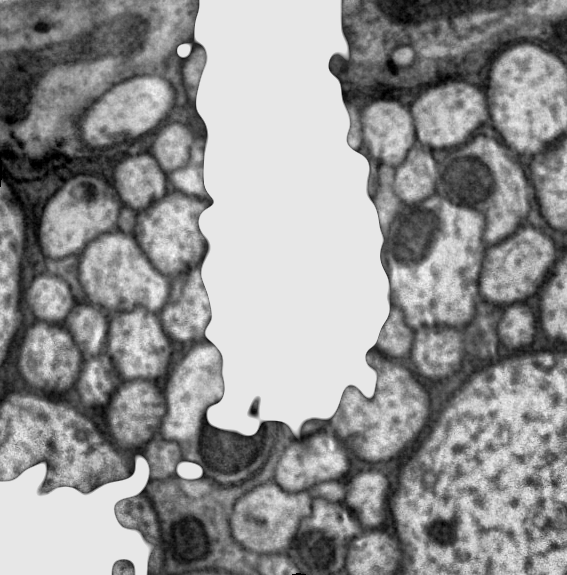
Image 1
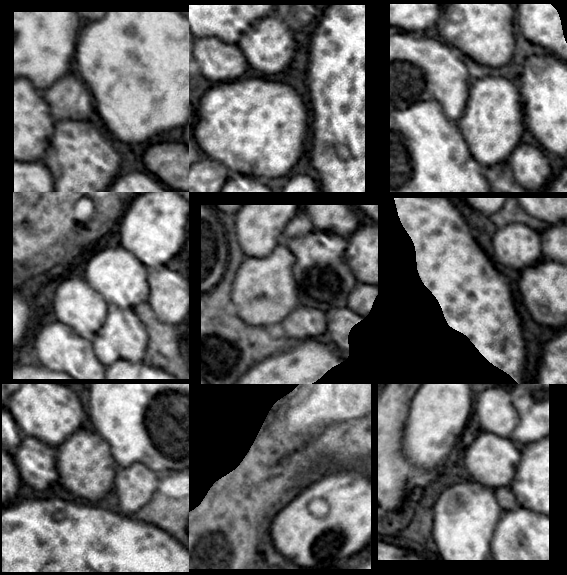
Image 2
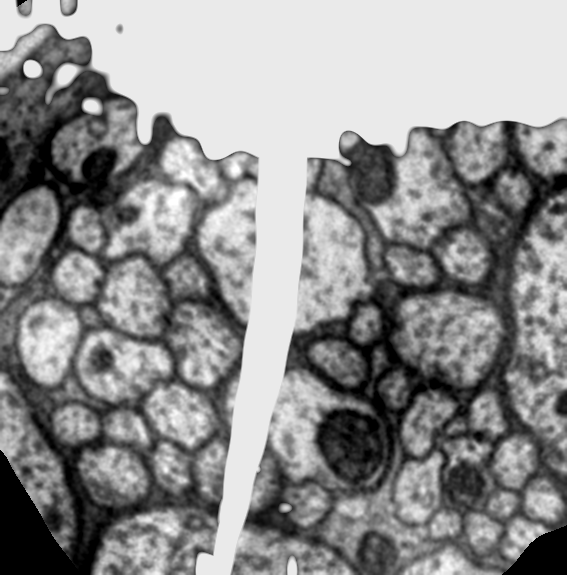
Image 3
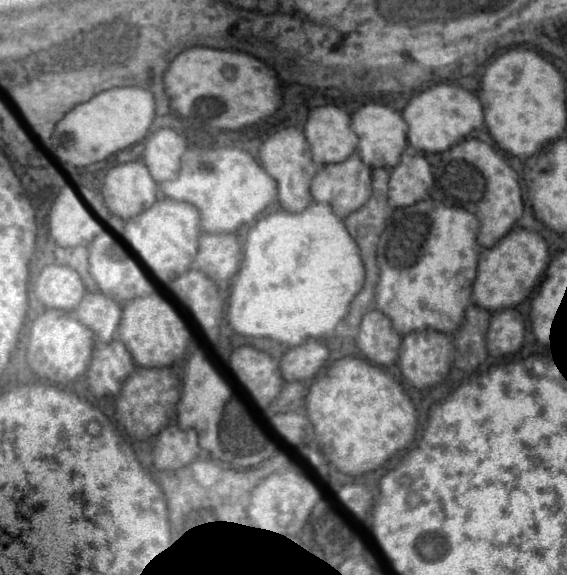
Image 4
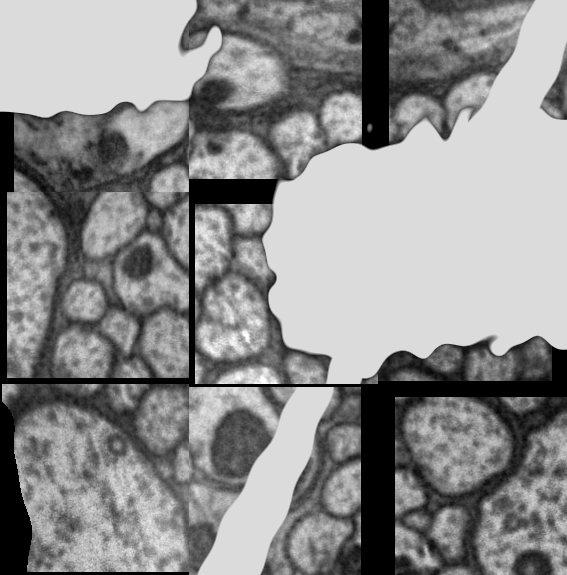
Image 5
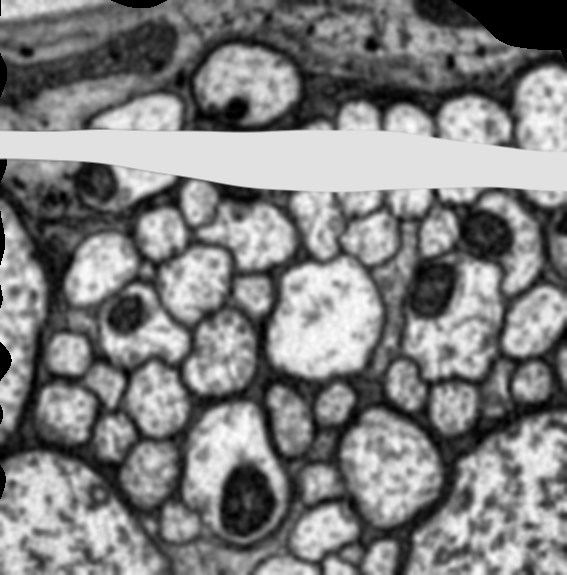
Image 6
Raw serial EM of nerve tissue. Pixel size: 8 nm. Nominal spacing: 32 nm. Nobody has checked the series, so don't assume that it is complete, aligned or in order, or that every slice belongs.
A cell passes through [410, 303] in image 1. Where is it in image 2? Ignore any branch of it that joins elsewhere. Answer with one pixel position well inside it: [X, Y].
[420, 159]

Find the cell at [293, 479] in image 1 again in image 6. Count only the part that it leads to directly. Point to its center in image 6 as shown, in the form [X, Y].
[324, 529]

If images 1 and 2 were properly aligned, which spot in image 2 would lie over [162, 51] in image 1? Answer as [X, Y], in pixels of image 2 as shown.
[251, 545]

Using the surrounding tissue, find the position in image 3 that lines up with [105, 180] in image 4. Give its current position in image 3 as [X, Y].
[54, 282]

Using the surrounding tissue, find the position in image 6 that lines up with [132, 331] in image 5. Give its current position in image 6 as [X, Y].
[118, 386]

